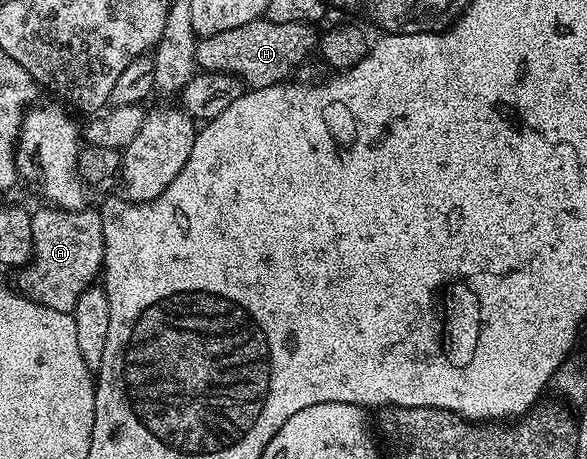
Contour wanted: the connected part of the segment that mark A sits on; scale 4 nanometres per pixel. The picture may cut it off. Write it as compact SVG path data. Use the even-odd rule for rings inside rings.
M50 205L44 208L32 214L33 253L30 263L18 272L17 287L35 303L71 313L77 305L77 297L100 278L105 267L102 217L95 209L63 211Z

